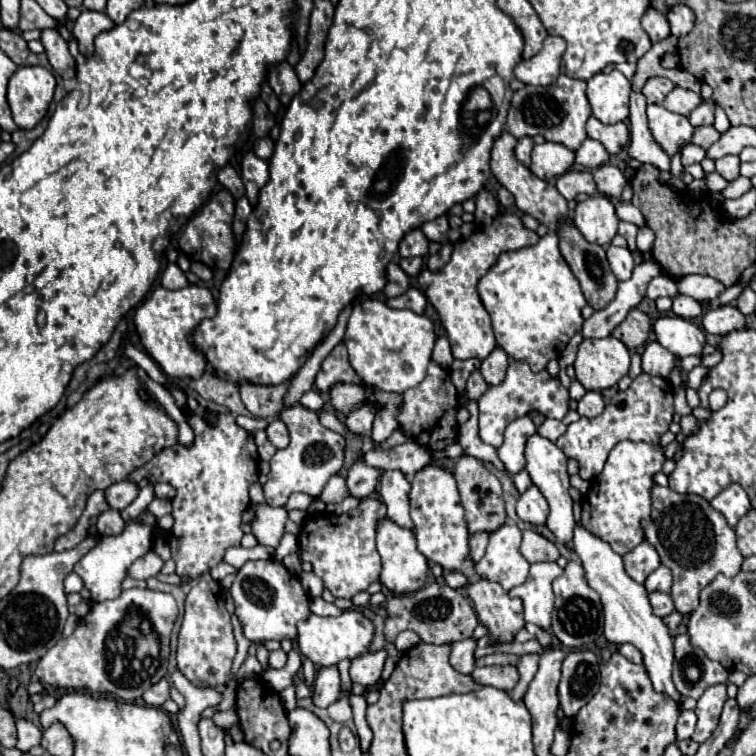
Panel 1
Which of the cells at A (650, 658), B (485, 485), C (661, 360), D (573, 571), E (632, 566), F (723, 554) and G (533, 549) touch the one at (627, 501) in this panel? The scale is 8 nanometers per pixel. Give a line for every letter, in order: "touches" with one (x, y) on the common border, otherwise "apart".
A: touches (601, 539)
B: apart
C: apart
D: apart
E: touches (633, 547)
F: touches (649, 513)
G: apart

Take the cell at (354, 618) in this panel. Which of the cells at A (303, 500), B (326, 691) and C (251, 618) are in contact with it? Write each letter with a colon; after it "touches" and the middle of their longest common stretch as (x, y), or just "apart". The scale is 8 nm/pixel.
A: apart
B: touches (327, 665)
C: touches (296, 626)

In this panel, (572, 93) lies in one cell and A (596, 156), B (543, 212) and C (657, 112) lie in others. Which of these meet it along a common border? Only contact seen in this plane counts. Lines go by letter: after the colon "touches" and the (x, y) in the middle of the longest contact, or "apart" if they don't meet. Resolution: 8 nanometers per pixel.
A: touches (581, 143)
B: touches (511, 133)
C: apart

